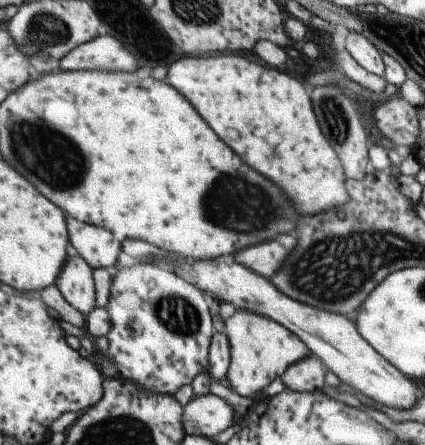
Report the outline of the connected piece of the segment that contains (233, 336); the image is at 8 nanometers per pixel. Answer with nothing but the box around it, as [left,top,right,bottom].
[223,309,311,397]

